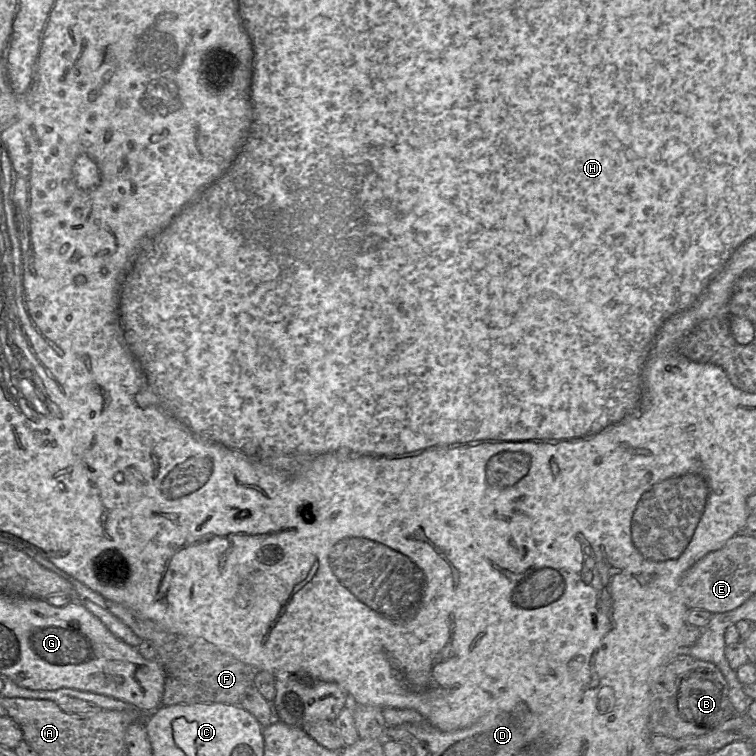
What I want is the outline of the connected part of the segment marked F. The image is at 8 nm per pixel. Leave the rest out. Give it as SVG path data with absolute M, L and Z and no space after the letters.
M106 600L106 606L111 614L127 625L140 639L153 644L156 660L165 673L161 700L163 706L196 703L239 705L246 690L254 684L255 669L221 652L204 639L171 633L120 603Z

